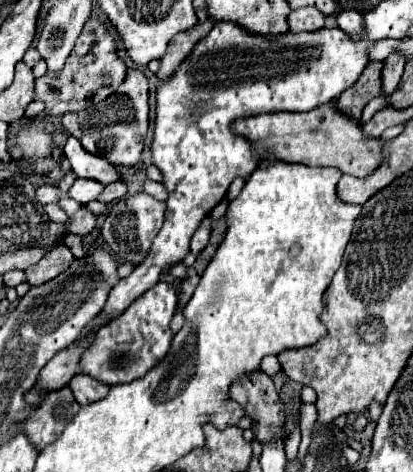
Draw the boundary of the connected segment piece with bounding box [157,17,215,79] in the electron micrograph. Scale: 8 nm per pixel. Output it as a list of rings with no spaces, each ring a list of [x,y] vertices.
[[[209,17],[207,21],[203,23],[197,23],[193,29],[189,31],[183,31],[181,35],[175,35],[171,41],[169,41],[169,47],[167,47],[167,53],[163,55],[161,59],[161,69],[157,71],[157,77],[159,79],[167,79],[169,75],[173,75],[175,67],[179,67],[179,63],[191,53],[191,49],[195,47],[195,43],[205,37],[211,29],[213,29],[215,21]]]

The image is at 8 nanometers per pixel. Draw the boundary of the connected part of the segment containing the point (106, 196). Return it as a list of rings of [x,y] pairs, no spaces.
[[[117,181],[117,183],[109,183],[109,185],[105,185],[105,191],[97,197],[97,201],[101,201],[101,203],[109,203],[109,201],[113,201],[113,199],[121,199],[121,197],[125,197],[125,193],[127,193],[127,187],[125,187],[121,181]]]

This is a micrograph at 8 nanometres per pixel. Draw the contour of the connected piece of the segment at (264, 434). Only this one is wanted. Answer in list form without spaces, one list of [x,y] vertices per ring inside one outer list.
[[[263,371],[245,375],[243,379],[237,379],[233,387],[229,387],[229,395],[237,403],[245,405],[245,413],[255,421],[253,431],[259,441],[269,441],[275,435],[285,437],[283,425],[277,425],[283,423],[285,411],[279,403],[275,385],[269,375],[265,375]]]

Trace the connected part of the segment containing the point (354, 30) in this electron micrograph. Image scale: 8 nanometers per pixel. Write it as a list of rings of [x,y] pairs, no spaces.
[[[343,9],[337,13],[337,25],[351,35],[359,35],[363,27],[363,15],[355,9]]]

